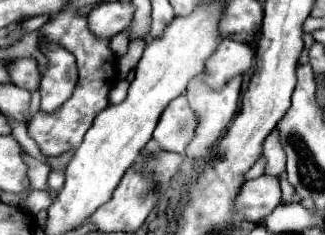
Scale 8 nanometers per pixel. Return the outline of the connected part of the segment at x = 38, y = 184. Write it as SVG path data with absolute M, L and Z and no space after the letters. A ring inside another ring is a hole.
M23 151L23 159L25 159L27 167L29 167L29 181L31 181L31 187L33 187L33 189L49 191L49 193L55 197L57 191L51 191L51 189L47 187L47 177L49 177L51 167L49 167L47 163L43 163L43 161L35 159L35 157L31 157L31 155L25 153L25 151Z

